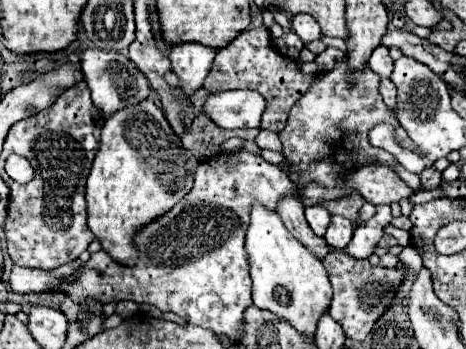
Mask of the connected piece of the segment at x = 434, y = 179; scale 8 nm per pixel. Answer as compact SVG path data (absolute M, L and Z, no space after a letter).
M434 166L424 168L424 170L420 172L420 180L422 180L422 184L424 184L424 188L426 188L426 190L438 188L438 184L442 182L442 172L438 172Z

